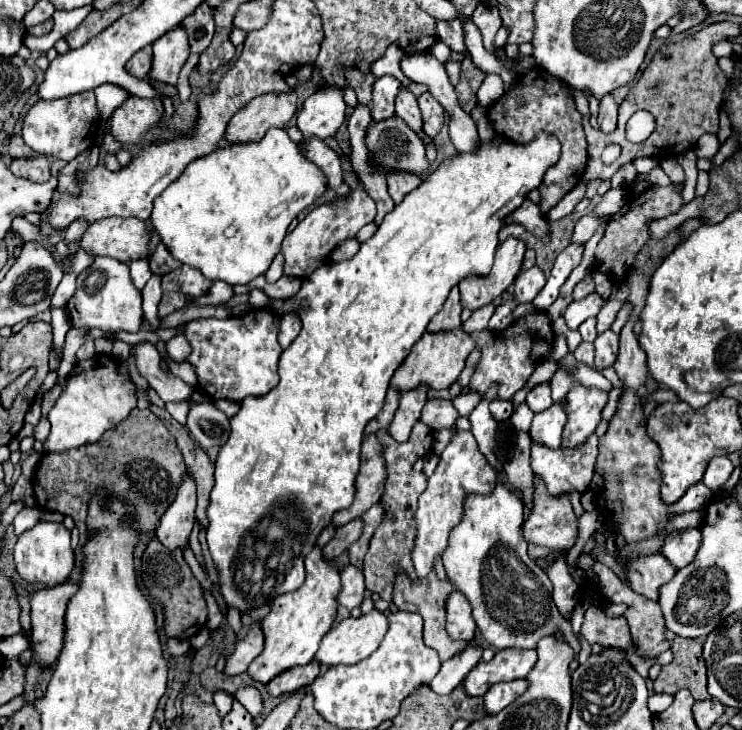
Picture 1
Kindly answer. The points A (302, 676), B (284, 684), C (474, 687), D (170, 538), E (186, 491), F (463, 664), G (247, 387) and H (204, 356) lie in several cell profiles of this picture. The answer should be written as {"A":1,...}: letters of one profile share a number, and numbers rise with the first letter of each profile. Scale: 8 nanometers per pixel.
{"A":1,"B":1,"C":2,"D":3,"E":3,"F":4,"G":5,"H":5}

